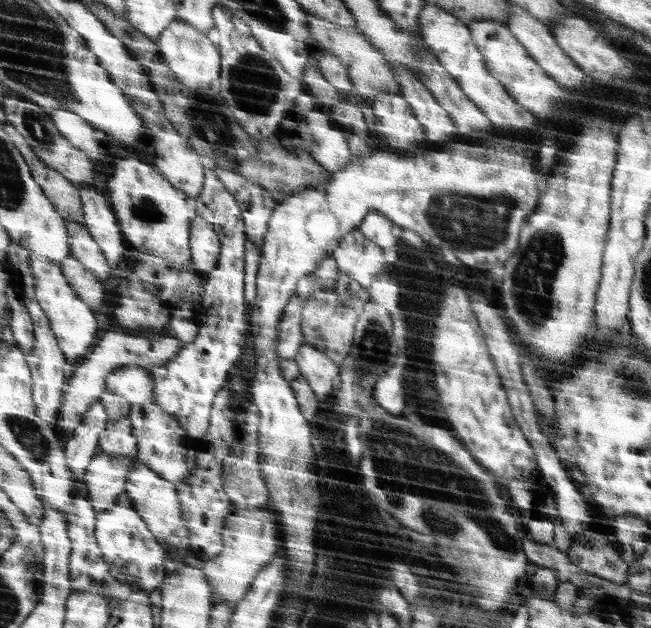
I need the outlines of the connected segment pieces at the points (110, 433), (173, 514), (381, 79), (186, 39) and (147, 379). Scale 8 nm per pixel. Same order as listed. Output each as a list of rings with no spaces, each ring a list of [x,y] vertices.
[[[128,416],[111,419],[107,423],[105,431],[100,435],[99,452],[136,458],[138,456],[138,440],[132,434],[133,428]]]
[[[137,459],[130,470],[130,476],[127,477],[126,496],[131,498],[136,511],[144,514],[143,520],[147,523],[151,533],[156,539],[160,538],[164,546],[168,546],[168,552],[186,554],[186,550],[190,550],[190,544],[188,544],[188,530],[184,528],[184,522],[182,522],[183,511],[180,510],[181,504],[178,502],[176,484],[168,482],[168,479],[160,478],[159,474],[152,472],[151,467],[144,466],[144,463]]]
[[[308,16],[308,22],[312,26],[311,37],[318,42],[318,46],[324,46],[326,50],[340,58],[349,72],[352,72],[352,82],[356,82],[356,92],[368,100],[373,102],[374,97],[381,92],[390,92],[399,94],[401,86],[395,77],[394,71],[391,69],[390,63],[380,54],[373,43],[368,40],[365,35],[355,28],[338,26],[336,23],[328,22],[323,18],[316,16]]]
[[[174,22],[159,34],[160,50],[164,50],[164,60],[168,62],[175,77],[184,82],[184,86],[190,88],[206,88],[214,80],[218,80],[220,74],[220,52],[218,48],[204,36],[203,31],[196,30],[194,26],[188,26],[184,22]]]
[[[129,366],[114,369],[107,376],[107,389],[131,404],[154,403],[153,380],[145,367]]]

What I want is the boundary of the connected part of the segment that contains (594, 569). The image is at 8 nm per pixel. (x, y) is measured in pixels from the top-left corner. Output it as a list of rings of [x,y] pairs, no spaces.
[[[585,532],[583,536],[572,536],[570,548],[567,551],[567,556],[570,562],[574,566],[578,566],[580,570],[604,578],[604,580],[610,580],[614,584],[626,583],[627,570],[629,569],[629,563],[621,559],[621,553],[616,551],[614,545],[610,543],[609,539],[606,539],[604,533],[598,532]]]

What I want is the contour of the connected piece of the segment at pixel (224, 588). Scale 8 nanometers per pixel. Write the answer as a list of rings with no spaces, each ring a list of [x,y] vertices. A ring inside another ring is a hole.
[[[264,506],[264,510],[236,510],[236,514],[232,512],[228,516],[226,524],[223,526],[223,550],[214,558],[206,559],[208,562],[204,564],[204,574],[208,574],[208,582],[212,582],[212,588],[218,596],[238,602],[251,588],[250,582],[256,578],[256,574],[274,560],[278,552],[280,528],[274,510],[268,506]]]

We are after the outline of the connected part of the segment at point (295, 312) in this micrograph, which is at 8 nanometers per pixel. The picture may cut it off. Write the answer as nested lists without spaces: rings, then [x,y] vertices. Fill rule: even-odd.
[[[294,296],[284,309],[275,348],[280,359],[293,359],[298,354],[299,348],[306,343],[300,323],[305,302],[299,296]]]

